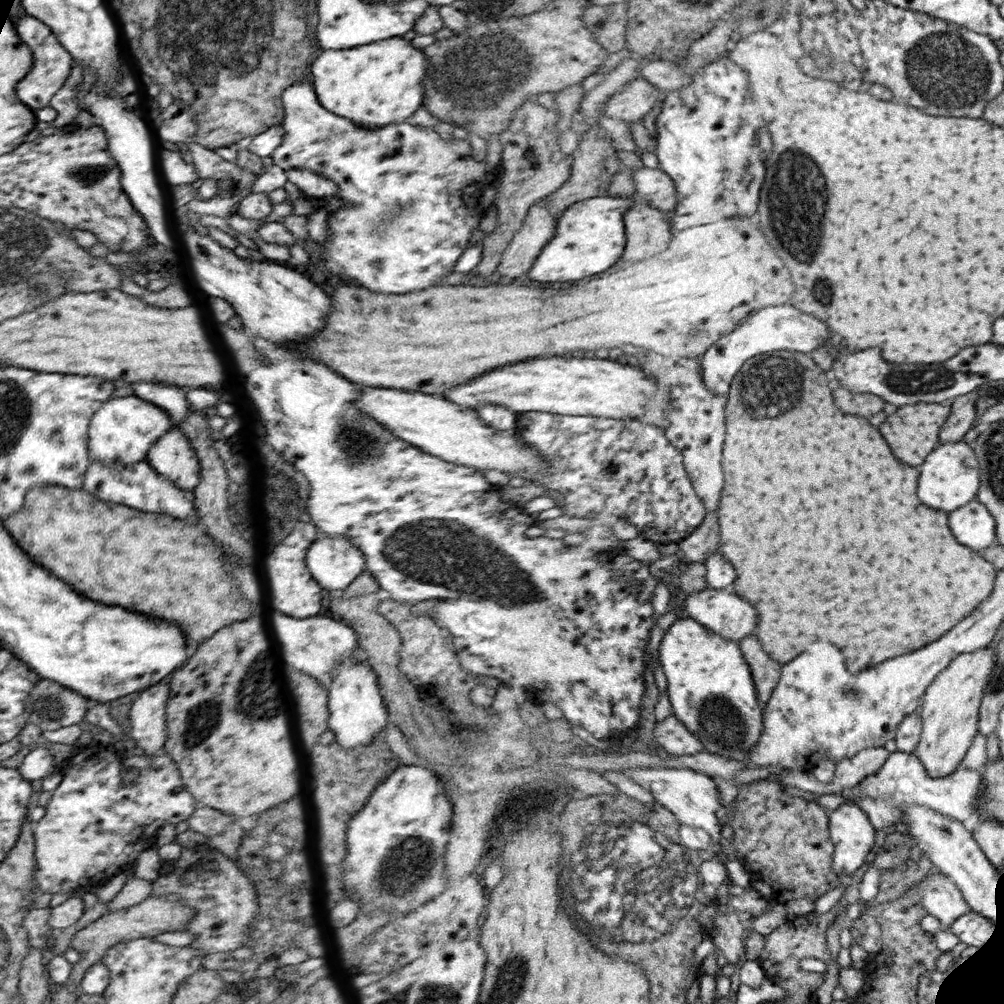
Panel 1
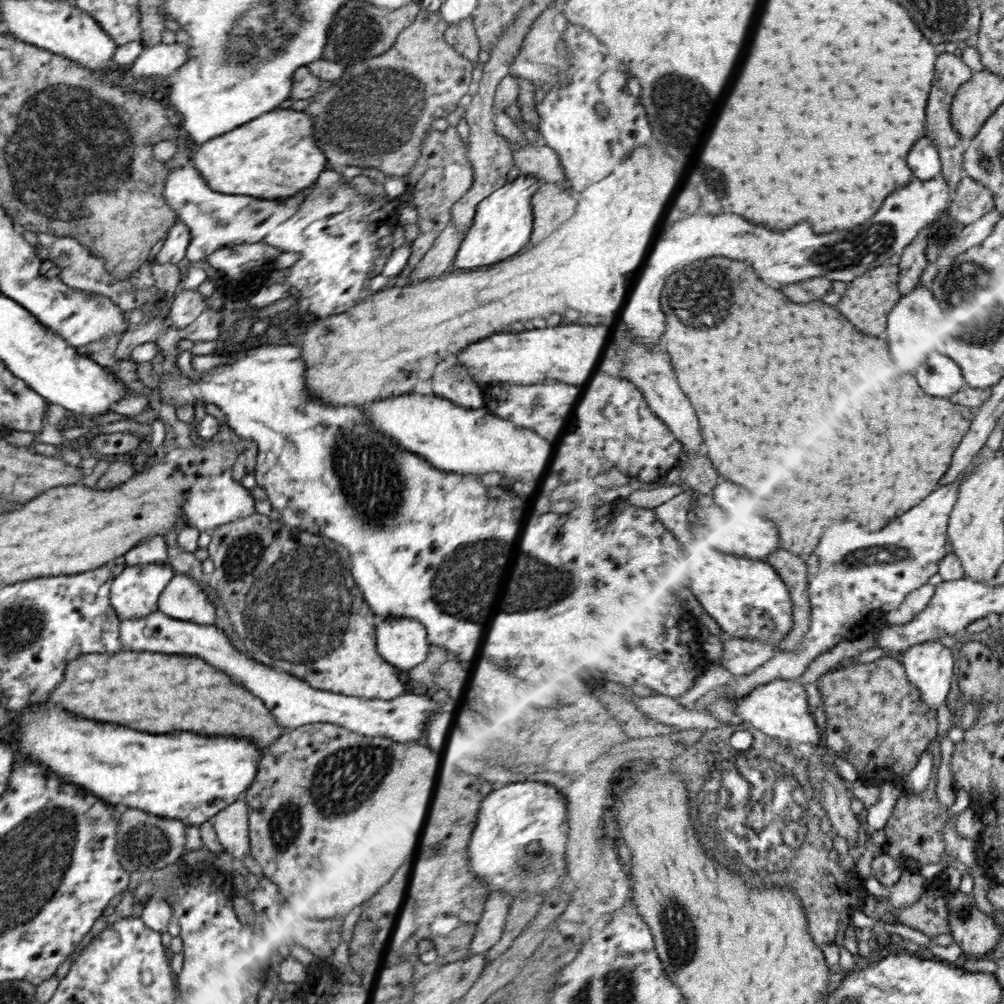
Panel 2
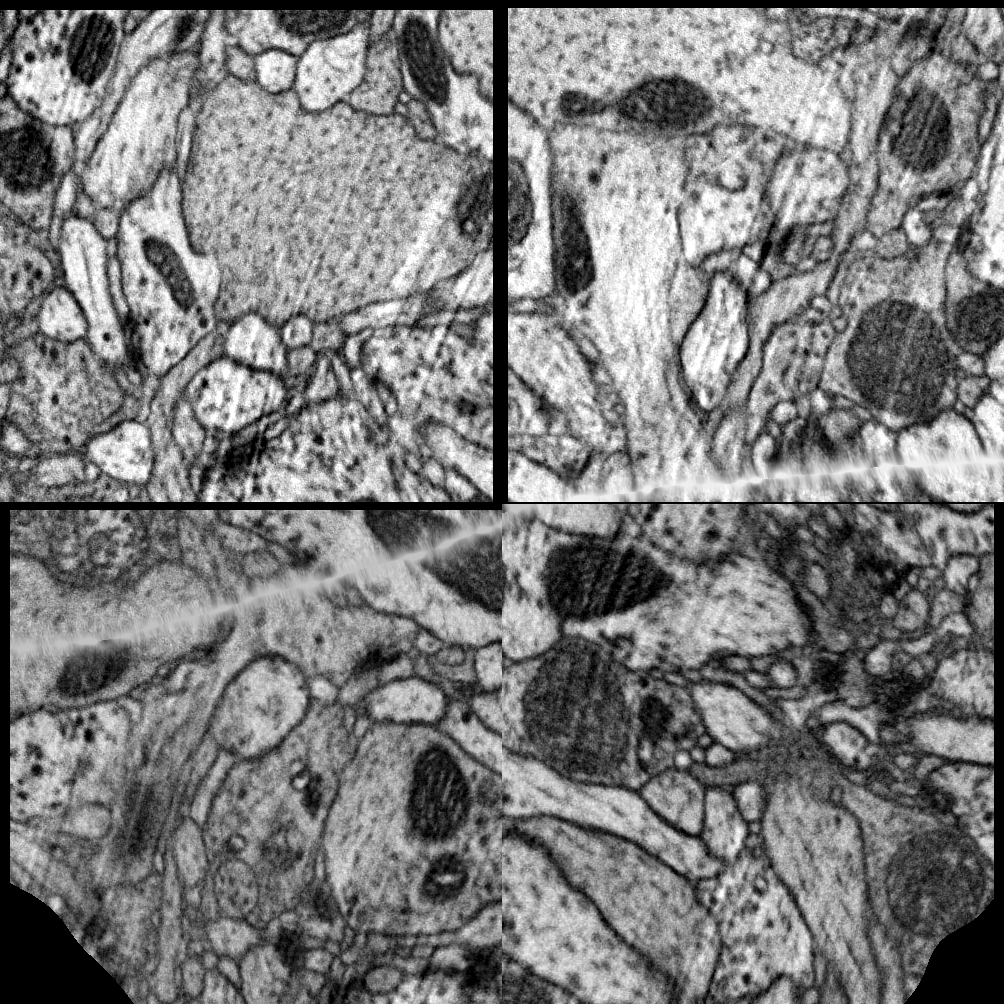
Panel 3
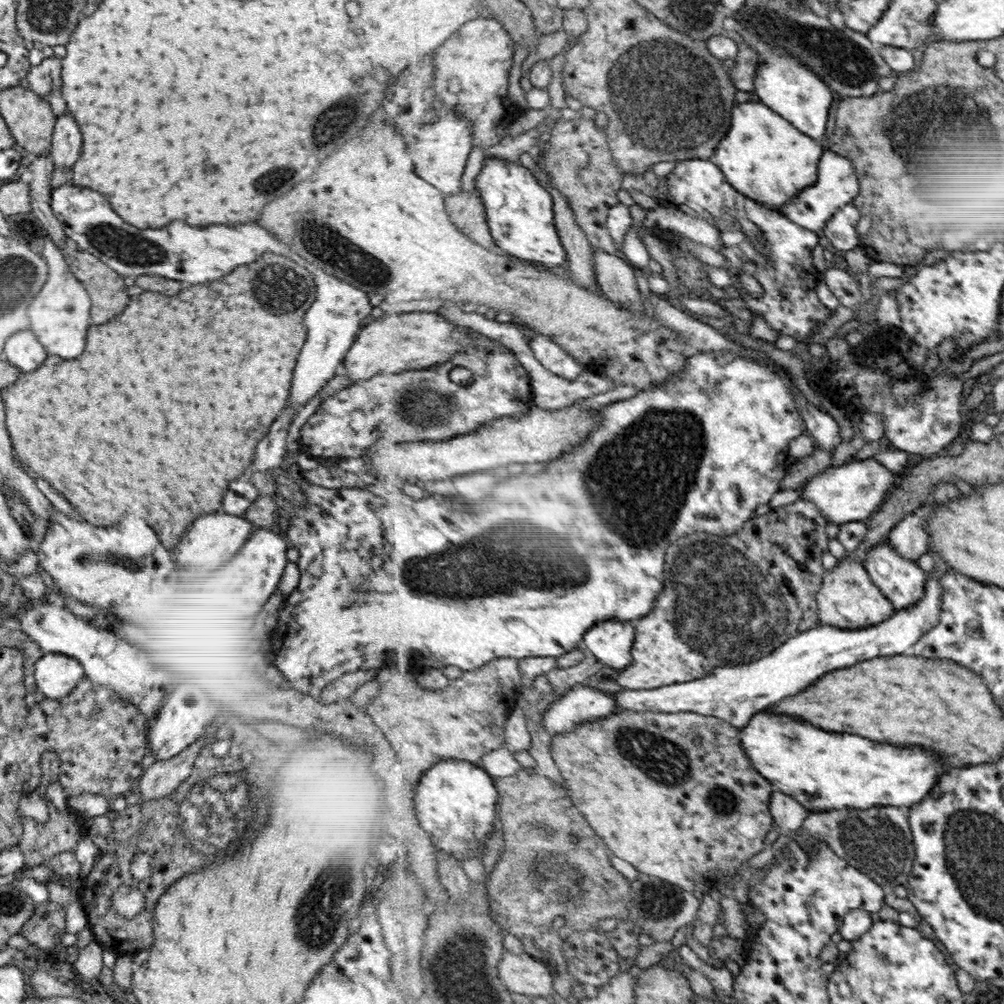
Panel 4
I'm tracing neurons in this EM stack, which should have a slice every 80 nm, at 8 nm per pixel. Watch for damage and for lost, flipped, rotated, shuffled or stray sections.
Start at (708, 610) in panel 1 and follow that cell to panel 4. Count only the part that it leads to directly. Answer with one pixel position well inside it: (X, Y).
(212, 540)

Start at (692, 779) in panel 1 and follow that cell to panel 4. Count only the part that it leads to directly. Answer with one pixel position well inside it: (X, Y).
(186, 713)

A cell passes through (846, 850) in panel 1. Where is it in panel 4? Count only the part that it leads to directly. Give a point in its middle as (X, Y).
(57, 676)

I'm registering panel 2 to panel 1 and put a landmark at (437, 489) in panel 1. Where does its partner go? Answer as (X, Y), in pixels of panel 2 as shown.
(454, 508)

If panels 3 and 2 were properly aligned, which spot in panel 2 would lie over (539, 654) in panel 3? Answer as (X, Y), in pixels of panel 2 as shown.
(358, 595)

